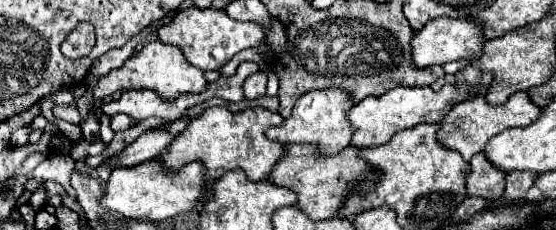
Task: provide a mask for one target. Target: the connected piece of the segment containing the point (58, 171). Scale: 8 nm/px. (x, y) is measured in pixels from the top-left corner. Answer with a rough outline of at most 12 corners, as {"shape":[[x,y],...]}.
{"shape":[[51,153],[33,169],[39,181],[59,181],[71,197],[71,173],[77,161],[71,155]]}

